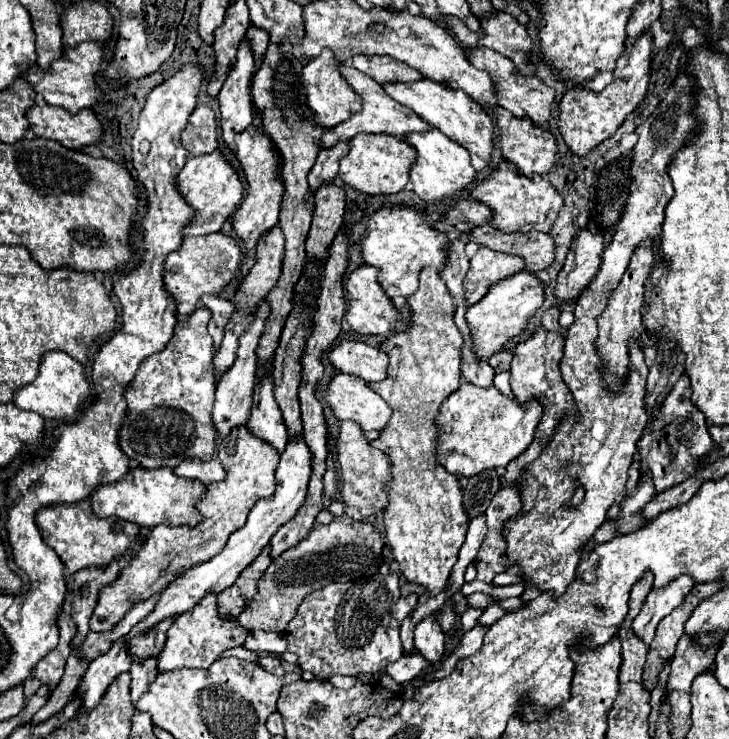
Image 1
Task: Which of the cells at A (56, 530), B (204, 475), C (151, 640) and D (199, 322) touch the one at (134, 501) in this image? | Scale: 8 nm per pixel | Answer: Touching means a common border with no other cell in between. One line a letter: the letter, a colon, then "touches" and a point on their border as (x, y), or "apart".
A: touches (114, 516)
B: touches (188, 477)
C: apart
D: touches (157, 467)

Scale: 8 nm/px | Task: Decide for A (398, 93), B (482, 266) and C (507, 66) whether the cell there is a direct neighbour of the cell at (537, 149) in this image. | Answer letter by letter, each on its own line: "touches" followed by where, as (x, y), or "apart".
A: touches (495, 123)
B: apart
C: touches (520, 116)

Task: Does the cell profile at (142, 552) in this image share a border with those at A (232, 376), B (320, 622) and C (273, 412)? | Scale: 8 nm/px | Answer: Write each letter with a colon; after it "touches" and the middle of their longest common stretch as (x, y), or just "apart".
A: touches (230, 430)
B: apart
C: touches (262, 439)

